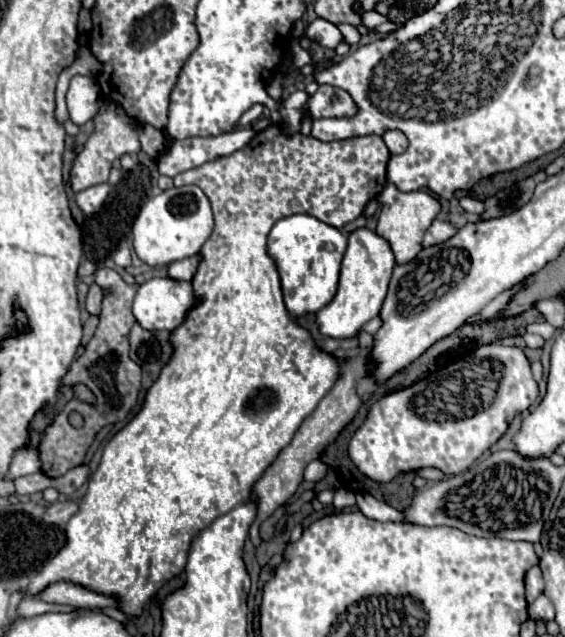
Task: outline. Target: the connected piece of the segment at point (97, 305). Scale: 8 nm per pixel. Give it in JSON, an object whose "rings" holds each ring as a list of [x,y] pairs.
{"rings":[[[91,285],[89,295],[87,295],[87,311],[91,315],[99,315],[101,313],[101,301],[105,297],[105,289],[101,289],[99,285]]]}

